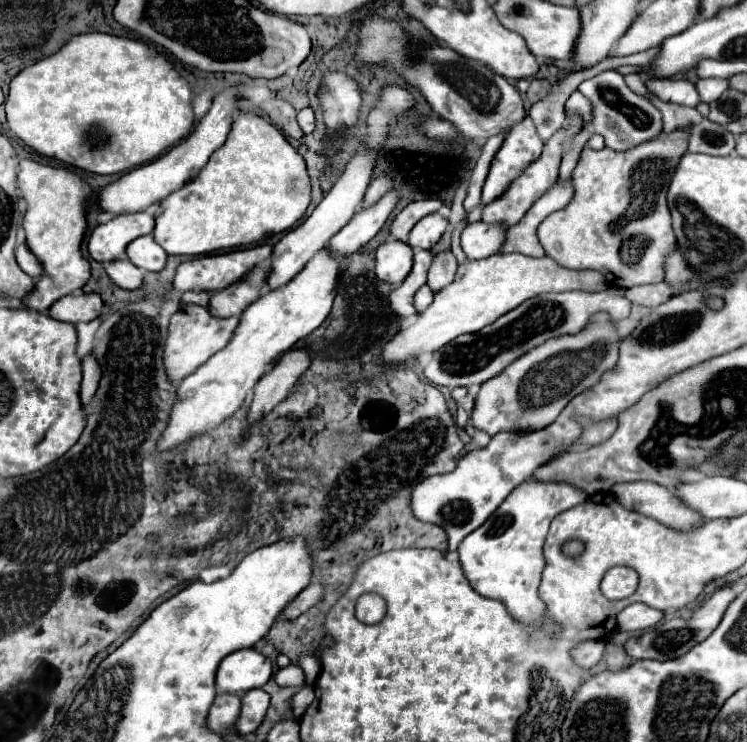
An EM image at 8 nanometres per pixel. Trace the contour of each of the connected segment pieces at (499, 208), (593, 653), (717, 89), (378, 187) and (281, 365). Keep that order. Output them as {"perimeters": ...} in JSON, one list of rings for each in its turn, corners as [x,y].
{"perimeters":[[[[566,117],[564,125],[546,141],[542,155],[540,155],[536,161],[532,161],[532,163],[510,183],[510,187],[506,189],[506,193],[502,193],[502,195],[500,195],[498,199],[494,199],[492,203],[484,205],[484,209],[482,209],[482,221],[486,221],[486,223],[504,221],[506,225],[516,225],[516,223],[522,219],[522,215],[532,207],[532,203],[534,203],[538,197],[542,197],[542,195],[550,189],[550,185],[554,183],[554,179],[558,177],[558,167],[560,167],[562,153],[564,153],[568,141],[570,141],[576,133],[582,131],[582,125],[584,125],[584,123],[582,123],[582,117]]],[[[582,641],[572,647],[570,657],[578,667],[590,669],[600,661],[602,651],[604,651],[604,641]]],[[[698,79],[698,83],[696,83],[696,91],[698,91],[702,103],[712,103],[726,89],[728,89],[726,79]]],[[[380,175],[380,177],[376,177],[372,181],[372,185],[368,187],[368,191],[366,191],[366,197],[364,197],[362,207],[366,207],[366,205],[374,203],[376,199],[380,199],[390,189],[390,185],[392,185],[392,175]]],[[[290,349],[288,353],[284,353],[278,359],[278,363],[268,373],[264,373],[256,383],[248,421],[254,423],[264,413],[272,411],[278,403],[282,403],[308,367],[310,367],[308,349]]]]}

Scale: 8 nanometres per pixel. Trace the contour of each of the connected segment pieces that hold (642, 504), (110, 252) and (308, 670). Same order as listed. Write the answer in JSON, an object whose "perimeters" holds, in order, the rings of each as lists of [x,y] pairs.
{"perimeters":[[[[650,481],[616,483],[612,487],[612,493],[618,497],[618,503],[622,507],[638,511],[646,517],[654,517],[660,523],[680,531],[688,531],[690,527],[698,527],[706,521],[700,515],[694,515],[690,507],[682,507],[682,503],[674,499],[672,491]]],[[[148,211],[118,215],[110,219],[106,225],[98,225],[90,233],[90,253],[92,259],[98,263],[114,261],[124,251],[126,245],[140,237],[154,231],[154,217]]],[[[302,653],[298,657],[298,667],[302,667],[302,671],[306,673],[306,685],[314,685],[316,677],[318,677],[318,671],[320,671],[320,665],[318,665],[318,659],[316,655],[312,653]]]]}

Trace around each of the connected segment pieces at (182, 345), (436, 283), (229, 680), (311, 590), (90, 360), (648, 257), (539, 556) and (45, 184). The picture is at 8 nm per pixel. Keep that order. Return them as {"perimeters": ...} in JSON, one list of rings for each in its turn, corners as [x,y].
{"perimeters":[[[[180,303],[180,309],[170,319],[170,337],[166,339],[166,345],[164,345],[164,363],[166,363],[168,377],[172,381],[182,381],[190,373],[194,373],[216,351],[220,351],[228,345],[228,341],[232,339],[238,323],[240,323],[238,317],[218,319],[210,313],[208,307]]],[[[446,251],[446,253],[438,253],[434,257],[434,263],[428,271],[428,287],[432,291],[442,291],[444,287],[448,287],[454,279],[454,273],[458,269],[458,263],[456,263],[456,257]]],[[[248,647],[238,649],[222,659],[216,673],[216,685],[224,693],[232,691],[236,695],[242,695],[244,691],[264,687],[270,677],[272,677],[270,659],[262,651]]],[[[310,583],[296,599],[292,599],[292,603],[288,603],[288,607],[282,611],[280,619],[282,621],[294,621],[304,611],[308,611],[316,603],[316,599],[320,599],[320,597],[322,597],[322,585],[318,585],[318,583],[312,585]]],[[[86,355],[82,359],[82,371],[84,371],[84,379],[82,379],[82,391],[80,393],[82,393],[84,407],[86,407],[90,403],[90,399],[94,397],[98,383],[100,383],[100,365],[94,359],[94,355]]],[[[672,131],[660,133],[656,139],[640,143],[638,147],[626,151],[594,151],[590,147],[584,147],[580,161],[572,173],[574,199],[562,211],[548,215],[538,227],[538,239],[546,255],[566,269],[596,269],[608,279],[608,285],[634,287],[664,281],[666,259],[676,247],[666,193],[674,169],[688,151],[688,141],[688,131]]],[[[526,479],[518,485],[508,499],[480,525],[472,535],[464,539],[458,547],[460,563],[472,589],[488,599],[500,599],[518,623],[540,623],[538,627],[548,635],[556,637],[560,625],[548,619],[548,609],[538,597],[540,575],[546,565],[544,561],[544,541],[548,535],[550,521],[588,498],[584,491],[576,487],[566,487],[564,483],[530,483]]],[[[20,159],[18,187],[26,199],[26,215],[22,221],[26,245],[42,267],[42,275],[34,279],[34,289],[22,303],[30,309],[48,309],[66,293],[82,289],[90,277],[90,265],[80,251],[86,233],[86,201],[90,197],[90,187],[66,169],[54,169],[30,159]]]]}

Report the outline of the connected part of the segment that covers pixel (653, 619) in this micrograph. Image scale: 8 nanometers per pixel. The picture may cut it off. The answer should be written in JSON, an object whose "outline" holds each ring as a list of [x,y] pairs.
{"outline":[[[642,603],[628,605],[622,613],[618,613],[618,629],[620,631],[642,631],[654,627],[664,617],[662,611],[652,609]]]}

